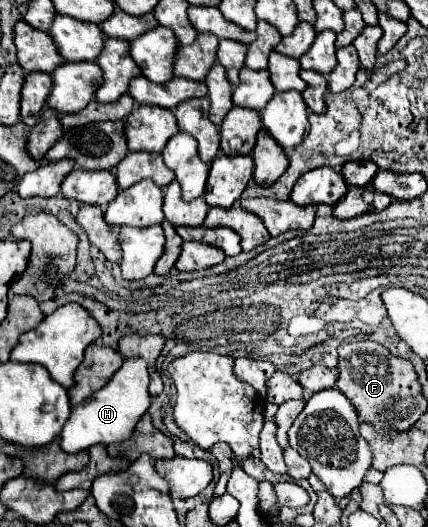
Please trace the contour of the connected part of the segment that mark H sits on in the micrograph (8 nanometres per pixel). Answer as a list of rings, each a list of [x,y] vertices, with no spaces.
[[[127,358],[123,366],[113,374],[113,378],[89,400],[71,410],[63,430],[61,430],[61,448],[75,454],[79,450],[87,450],[95,444],[111,444],[123,442],[133,434],[135,424],[151,406],[151,396],[147,392],[149,372],[147,362],[139,358]]]

